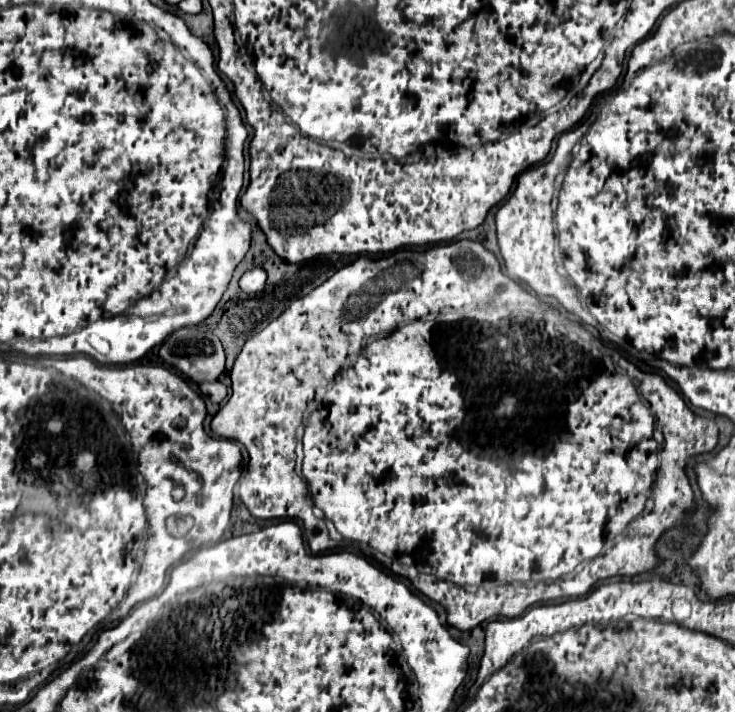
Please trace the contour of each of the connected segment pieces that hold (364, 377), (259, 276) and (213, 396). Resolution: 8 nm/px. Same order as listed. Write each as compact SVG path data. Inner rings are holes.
M463 239L463 241L453 241L453 243L447 243L447 245L441 245L441 247L429 247L429 249L411 249L411 247L409 247L409 249L403 249L403 259L399 259L399 255L397 255L397 253L393 253L393 255L387 255L387 257L381 257L381 259L369 259L369 257L359 257L359 259L357 259L357 261L353 261L353 263L349 263L349 265L345 265L345 267L343 267L343 269L339 269L339 271L337 271L337 273L335 273L335 275L333 275L333 277L329 277L329 279L327 279L327 281L325 281L325 283L323 283L323 285L319 285L319 287L317 287L317 289L313 289L313 291L311 291L311 293L307 293L307 295L303 295L303 297L301 297L301 299L297 299L297 301L295 301L295 303L291 303L291 305L289 305L289 307L287 307L287 311L283 311L283 313L281 313L281 315L279 315L279 317L277 317L277 319L275 319L275 321L271 321L271 323L269 323L269 325L267 325L267 327L265 327L265 329L263 329L263 331L261 331L261 333L257 333L257 335L253 335L253 337L251 337L251 339L247 339L247 343L245 343L245 345L243 345L243 349L241 349L241 353L239 353L239 355L237 355L237 359L235 359L235 365L233 365L233 369L231 369L231 383L233 383L233 393L231 393L231 397L229 397L229 401L227 401L227 403L225 403L225 405L223 405L223 407L221 407L221 409L219 409L219 413L217 413L217 415L215 415L215 417L213 417L213 421L211 421L211 429L213 429L213 433L215 433L215 435L217 435L217 437L225 437L225 439L233 439L233 441L239 441L239 443L243 443L243 445L245 445L245 447L247 447L247 453L249 453L249 471L247 471L247 475L245 475L245 477L243 477L243 479L241 479L241 485L239 485L239 497L241 497L241 501L243 501L243 503L245 503L245 507L247 507L247 509L249 509L249 513L251 513L251 515L253 515L253 517L257 517L257 519L295 519L295 521L299 521L299 523L303 523L303 529L305 529L305 531L309 531L309 549L311 549L311 551L313 551L313 553L323 553L323 551L327 551L327 549L331 549L331 545L335 545L335 541L333 541L333 539L331 539L331 537L329 537L329 531L327 531L327 525L325 525L325 519L317 519L317 517L315 517L315 513L313 513L313 503L315 503L315 505L317 505L317 507L319 507L319 509L321 509L321 511L323 511L323 513L325 513L325 517L327 517L327 519L331 519L331 521L333 521L333 523L335 523L335 527L337 527L337 531L339 531L339 533L341 533L341 535L343 535L343 537L347 537L347 539L353 539L353 541L361 541L361 543L367 543L367 545L371 545L371 547L373 547L373 549L377 549L377 551L381 551L381 553L383 553L383 555L387 555L387 557L389 557L389 559L393 559L393 561L395 561L395 565L397 565L397 575L401 575L401 577L407 577L407 579L409 579L409 581L411 581L411 583L413 583L413 587L415 587L415 589L419 589L419 591L421 591L421 593L423 593L423 595L427 595L427 597L429 597L429 599L433 599L433 601L437 601L437 603L441 603L441 605L443 605L443 607L445 607L445 609L447 609L447 623L449 623L449 625L451 625L451 627L457 627L457 629L461 629L461 631L467 631L467 629L473 629L473 627L477 627L477 625L479 625L479 623L483 623L483 621L485 621L485 619L489 619L489 617L495 617L495 615L503 615L503 617L506 617L506 618L515 618L515 617L519 617L519 615L523 615L523 613L525 613L525 611L527 611L527 609L528 609L528 608L529 608L529 607L531 607L531 606L533 606L533 605L536 605L536 604L540 604L540 603L548 603L548 602L553 602L553 601L555 601L555 600L560 600L560 599L572 599L572 598L579 598L579 597L583 597L583 596L585 596L585 595L586 595L586 594L587 594L587 593L588 593L588 592L589 592L589 591L590 591L590 590L591 590L591 589L592 589L592 587L593 587L593 585L595 585L595 584L597 584L597 581L601 581L601 579L607 579L607 577L615 577L615 575L621 575L621 577L631 577L631 575L639 575L639 573L645 573L645 571L649 571L649 569L653 569L653 567L655 567L655 563L657 563L657 557L655 557L655 553L653 553L653 545L655 545L655 541L657 541L657 539L659 539L659 535L661 535L661 533L663 533L663 531L667 531L667 529L669 529L669 527L671 527L671 525L673 525L673 523L677 523L677 521L681 521L681 519L683 519L683 513L685 513L685 511L687 511L687 509L693 509L693 491L691 491L691 485L689 485L689 481L687 481L687 477L685 477L685 465L687 465L687 459L691 459L691 457L695 457L695 455L699 455L699 453L707 453L707 451L713 451L713 447L715 447L715 445L717 445L717 425L715 425L715 421L713 421L713 419L705 419L705 417L697 417L697 415L695 415L695 413L693 413L693 411L691 411L691 409L689 409L689 407L687 407L687 403L685 403L685 401L683 401L683 397L681 397L681 395L679 395L679 393L677 393L677 391L675 391L675 389L673 389L673 387L669 387L669 385L661 385L661 383L655 383L655 385L657 385L657 387L653 387L653 383L643 383L643 389L641 389L641 391L643 391L643 397L645 397L645 399L647 399L647 401L649 401L649 407L645 407L645 405L643 405L643 403L641 403L641 399L639 399L639 393L637 393L637 389L635 389L635 385L633 385L633 381L631 381L631 377L629 377L629 375L627 375L627 373L621 373L621 371L619 371L619 365L617 365L617 363L619 363L619 355L617 355L617 353L615 353L615 351L611 351L611 349L607 349L607 347L603 347L603 345L601 345L601 341L599 341L599 339L597 339L597 337L593 337L593 335L591 335L591 333L589 333L589 331L587 331L587 329L585 329L585 327L583 327L583 325L579 325L579 323L573 323L573 321L569 321L569 319L565 319L565 317L561 317L561 313L557 313L557 311L555 311L555 309L549 309L549 307L547 307L547 305L545 305L545 303L541 303L541 301L539 301L539 299L535 299L535 297L533 297L533 295L527 295L527 293L525 293L525 291L521 291L521 287L519 287L519 285L517 285L517 283L513 283L513 281L511 281L511 279L509 279L509 277L507 277L507 275L503 275L503 273L501 273L501 267L499 267L499 261L497 261L497 257L495 257L495 255L493 255L493 253L491 253L491 251L487 251L487 249L485 249L485 247L481 247L481 245L479 245L479 243L477 243L477 241L469 241L469 239ZM353 295L361 295L361 309L351 309L351 319L349 319L349 311L347 311L347 315L343 315L343 313L345 313L345 307L351 307L351 301L353 301L353 299L351 299L351 297L353 297ZM349 355L351 355L351 359L353 359L353 361L351 361L351 363L349 363L349 365L343 365L343 363L345 363L345 359L347 359L347 357L349 357ZM335 375L337 375L337 383L335 383L335 385L333 385L333 387L331 387L331 389L329 389L329 391L327 391L327 393L325 393L325 399L323 399L323 407L321 407L321 409L315 409L315 411L313 411L313 413L311 413L311 421L309 421L309 425L307 425L307 429L305 429L305 435L303 435L303 453L305 453L305 459L303 459L303 475L305 475L305 479L307 479L307 481L305 481L305 479L303 479L303 477L299 477L299 475L297 475L297 473L295 473L295 447L297 447L297 429L299 429L299 425L301 425L301 419L303 419L303 413L305 413L305 411L307 411L307 405L309 405L309 401L313 401L313 399L315 399L315 393L313 393L313 391L315 391L315 389L317 389L317 387L323 387L323 385L327 385L327 383L331 383L331 379L335 379ZM509 401L515 401L515 403L517 403L517 409L515 409L515 411L505 411L505 405L509 405ZM651 411L653 411L653 415L655 415L655 421L657 421L657 427L659 427L659 431L661 431L661 433L663 433L663 441L667 441L667 439L669 439L669 441L675 441L675 477L669 477L669 485L661 485L661 481L659 481L659 487L657 487L657 489L653 489L653 485L654 485L654 482L655 482L655 469L657 469L657 470L656 470L656 476L657 476L657 471L658 471L658 470L659 470L659 465L661 465L661 456L660 456L660 452L661 452L661 450L662 450L662 449L663 449L663 445L662 445L662 447L661 447L661 448L660 448L660 450L659 450L659 451L657 451L657 441L655 441L655 439L653 439L653 427L655 427L655 421L653 421L653 417L651 417ZM617 535L621 535L621 537L619 537L619 541L615 541L615 543L613 543L613 545L611 545L611 547L607 547L607 543L605 543L605 539L613 539L613 537L617 537ZM471 585L477 585L477 587L479 587L479 591L465 591L465 587L471 587Z
M251 269L239 279L239 287L243 293L257 293L263 289L265 279L267 279L267 275L263 269Z
M221 381L201 383L199 389L201 389L201 393L203 393L205 397L209 397L213 403L221 403L221 401L227 397L227 385L221 383Z

